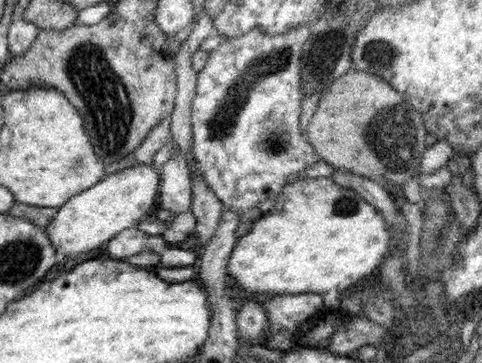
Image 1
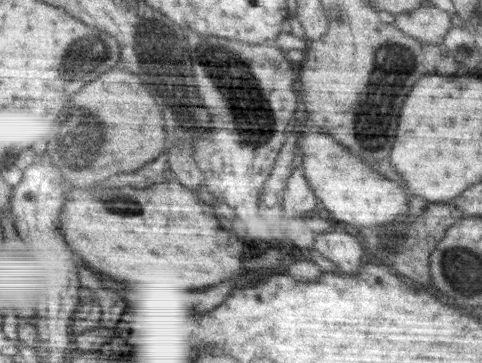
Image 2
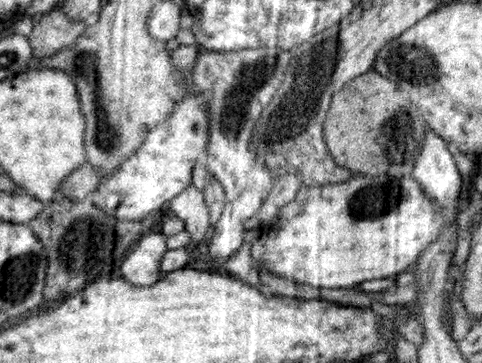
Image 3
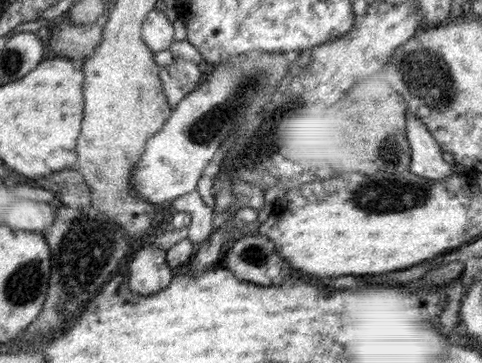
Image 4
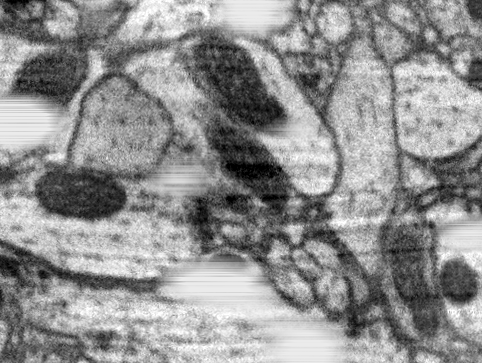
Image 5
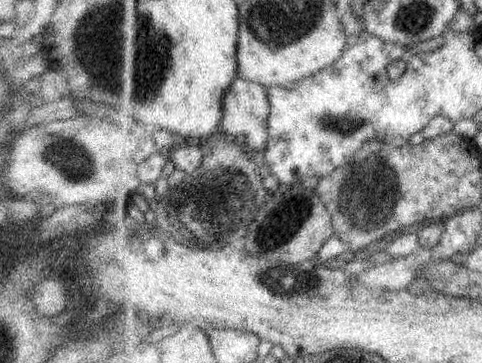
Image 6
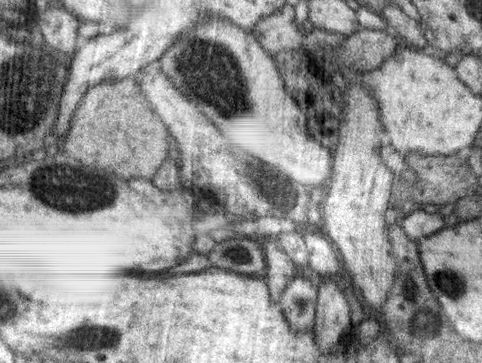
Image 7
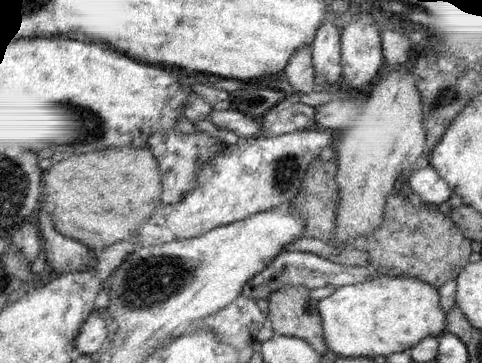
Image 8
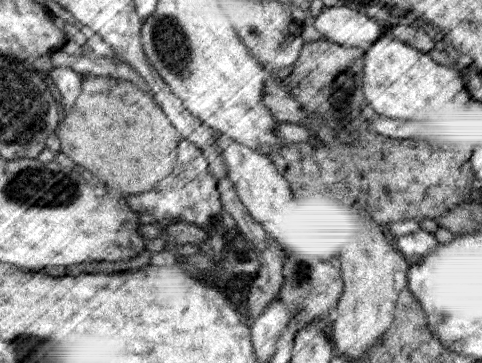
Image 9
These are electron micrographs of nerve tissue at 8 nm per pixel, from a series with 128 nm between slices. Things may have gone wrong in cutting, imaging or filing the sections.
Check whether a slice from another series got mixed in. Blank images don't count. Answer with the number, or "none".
6

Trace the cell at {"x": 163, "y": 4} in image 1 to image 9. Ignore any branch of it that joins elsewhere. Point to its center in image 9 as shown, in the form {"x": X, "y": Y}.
{"x": 342, "y": 25}

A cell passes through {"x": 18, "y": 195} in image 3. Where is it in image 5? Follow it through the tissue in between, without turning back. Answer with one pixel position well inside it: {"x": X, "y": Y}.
{"x": 448, "y": 211}

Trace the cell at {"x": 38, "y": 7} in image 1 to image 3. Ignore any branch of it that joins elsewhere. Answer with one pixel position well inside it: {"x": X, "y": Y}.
{"x": 52, "y": 32}

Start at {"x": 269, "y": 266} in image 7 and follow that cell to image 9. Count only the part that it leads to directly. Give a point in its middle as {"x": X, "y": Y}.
{"x": 274, "y": 322}

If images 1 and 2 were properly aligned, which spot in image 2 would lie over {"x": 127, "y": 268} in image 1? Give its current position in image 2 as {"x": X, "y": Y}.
{"x": 353, "y": 272}

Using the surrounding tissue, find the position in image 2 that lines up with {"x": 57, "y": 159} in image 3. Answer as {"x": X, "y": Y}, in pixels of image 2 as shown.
{"x": 421, "y": 160}

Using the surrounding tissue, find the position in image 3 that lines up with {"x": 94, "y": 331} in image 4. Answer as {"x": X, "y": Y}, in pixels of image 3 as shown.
{"x": 91, "y": 329}

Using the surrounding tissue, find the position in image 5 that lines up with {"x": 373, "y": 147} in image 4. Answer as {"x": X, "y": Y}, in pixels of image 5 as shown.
{"x": 104, "y": 144}

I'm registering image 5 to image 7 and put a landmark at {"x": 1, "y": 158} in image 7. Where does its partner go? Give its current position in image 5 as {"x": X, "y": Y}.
{"x": 0, "y": 164}

